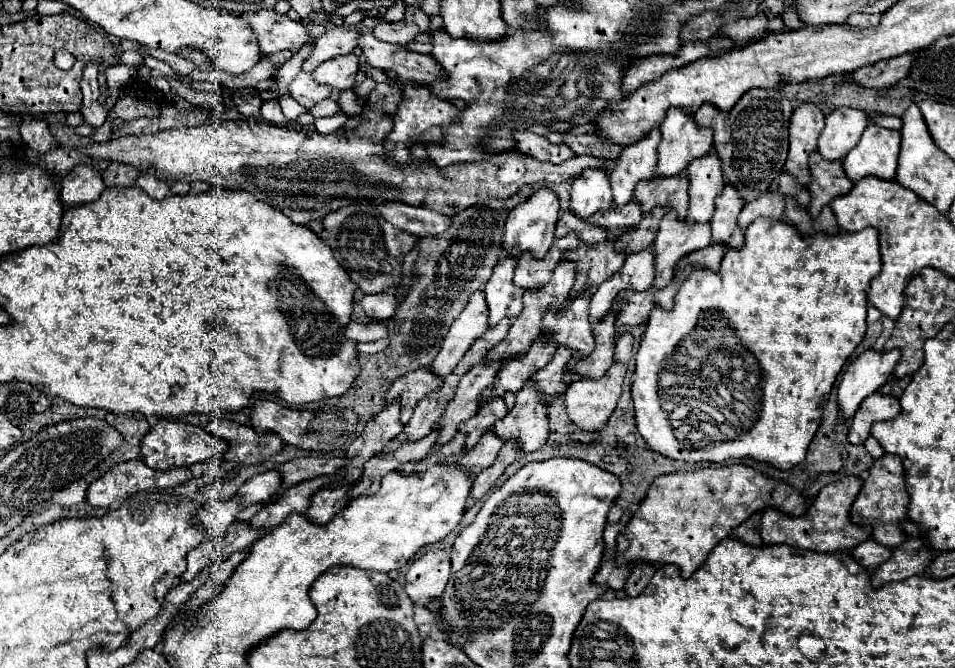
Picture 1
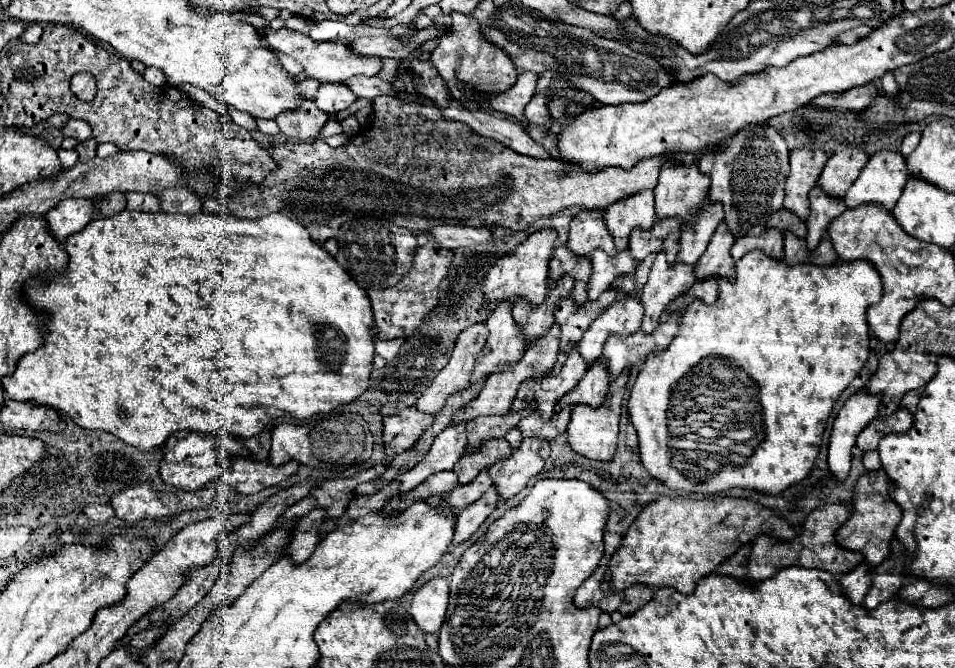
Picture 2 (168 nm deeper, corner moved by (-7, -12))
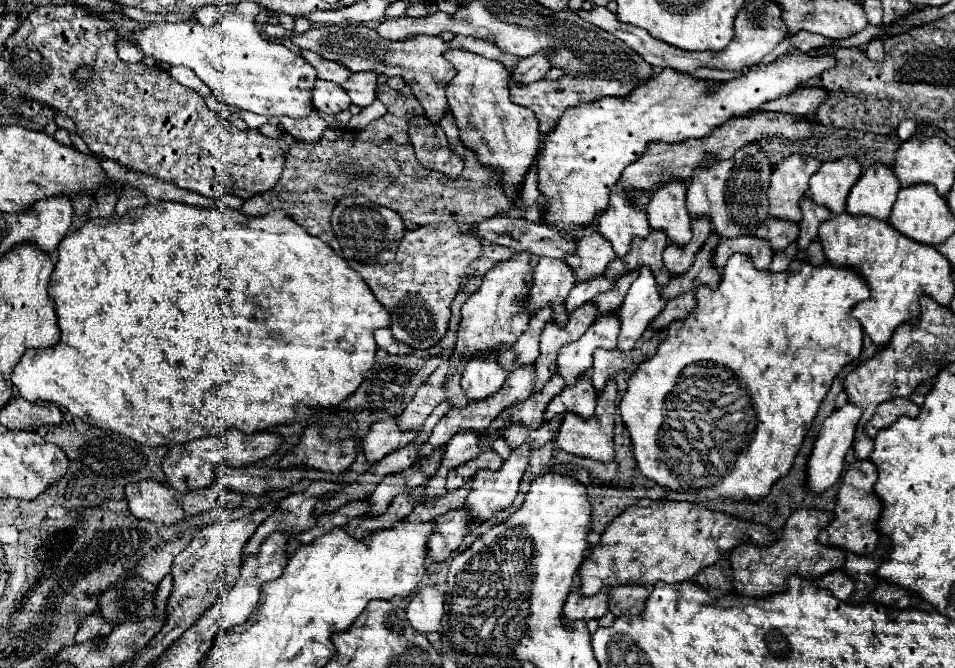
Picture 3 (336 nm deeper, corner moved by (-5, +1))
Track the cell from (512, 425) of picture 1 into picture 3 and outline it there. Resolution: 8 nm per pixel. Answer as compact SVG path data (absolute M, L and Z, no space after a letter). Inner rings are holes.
M523 444L511 452L501 470L477 472L469 484L471 492L465 502L473 522L485 522L513 504L523 472L529 466L529 456L531 450L527 444Z

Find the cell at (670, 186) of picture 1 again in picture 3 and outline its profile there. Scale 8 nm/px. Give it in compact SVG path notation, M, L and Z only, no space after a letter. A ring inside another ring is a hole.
M651 232L645 240L633 240L633 248L631 252L621 260L615 258L607 268L605 268L605 278L619 278L631 270L639 270L643 266L647 266L659 288L663 288L665 284L669 284L671 276L669 272L665 272L663 266L663 250L667 246L667 236L665 232Z

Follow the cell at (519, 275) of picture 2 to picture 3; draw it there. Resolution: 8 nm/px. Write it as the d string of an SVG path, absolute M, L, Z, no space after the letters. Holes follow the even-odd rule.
M521 252L507 262L499 262L493 270L485 274L481 288L475 294L471 294L467 302L461 306L461 324L453 356L459 356L461 360L471 360L481 352L497 352L505 344L515 344L521 332L527 330L531 318L525 310L525 300L529 294L527 278L533 272L529 262L531 256L527 252Z

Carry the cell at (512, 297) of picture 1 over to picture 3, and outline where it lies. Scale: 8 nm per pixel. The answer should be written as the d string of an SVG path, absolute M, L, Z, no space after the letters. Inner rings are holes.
M497 352L489 354L487 358L477 356L465 364L461 388L465 390L469 402L485 400L503 386L507 376L509 374L497 364Z

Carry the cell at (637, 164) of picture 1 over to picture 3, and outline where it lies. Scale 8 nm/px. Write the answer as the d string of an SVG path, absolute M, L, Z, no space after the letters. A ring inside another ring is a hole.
M611 194L609 208L601 214L599 234L611 242L615 256L621 258L629 252L633 238L647 238L651 228L647 222L645 212L633 212L629 204L625 204L625 196L621 194Z

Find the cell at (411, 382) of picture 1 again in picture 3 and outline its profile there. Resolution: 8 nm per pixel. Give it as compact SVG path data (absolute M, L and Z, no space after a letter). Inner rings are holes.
M385 418L369 430L361 446L363 446L367 462L375 464L387 454L411 444L415 438L417 438L417 432L401 432L395 424L395 418Z

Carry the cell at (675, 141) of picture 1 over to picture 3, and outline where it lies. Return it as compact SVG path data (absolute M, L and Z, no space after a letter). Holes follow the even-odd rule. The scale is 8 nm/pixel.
M671 180L653 192L647 216L653 230L663 230L671 244L683 248L691 240L691 220L685 208L685 184Z

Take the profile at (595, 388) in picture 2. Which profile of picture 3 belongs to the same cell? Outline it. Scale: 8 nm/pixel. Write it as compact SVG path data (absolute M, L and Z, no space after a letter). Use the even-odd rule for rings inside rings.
M583 376L583 380L577 380L573 388L565 388L559 396L555 396L549 402L545 410L545 422L563 416L567 412L573 412L587 420L595 412L595 400L597 394L593 392L593 384L589 384L589 380Z

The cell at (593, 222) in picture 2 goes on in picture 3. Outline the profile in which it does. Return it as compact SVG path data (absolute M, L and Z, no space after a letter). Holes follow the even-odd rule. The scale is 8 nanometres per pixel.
M599 232L577 240L577 254L565 256L565 264L573 270L575 282L589 282L601 276L607 264L615 258L613 248L609 248L607 240L601 240Z

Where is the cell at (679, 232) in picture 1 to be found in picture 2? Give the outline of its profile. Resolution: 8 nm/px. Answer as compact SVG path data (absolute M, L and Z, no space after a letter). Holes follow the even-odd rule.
M657 253L649 273L649 281L641 289L641 301L645 305L641 329L645 333L651 333L659 325L659 317L665 311L665 307L677 295L685 293L693 283L695 283L695 265L667 263L665 253Z

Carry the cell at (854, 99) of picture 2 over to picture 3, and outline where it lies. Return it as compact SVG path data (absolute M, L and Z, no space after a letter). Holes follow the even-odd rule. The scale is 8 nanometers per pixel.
M797 88L783 98L763 104L757 112L773 110L773 112L793 112L793 114L813 116L817 106L821 104L821 100L825 100L825 96L821 96L821 92L817 92L815 88Z

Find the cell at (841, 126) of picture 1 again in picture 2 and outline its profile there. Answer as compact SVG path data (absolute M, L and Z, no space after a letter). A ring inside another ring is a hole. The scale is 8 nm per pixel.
M841 143L837 151L829 157L817 185L823 187L823 191L827 191L829 195L843 197L867 163L867 159L867 151L861 145Z

